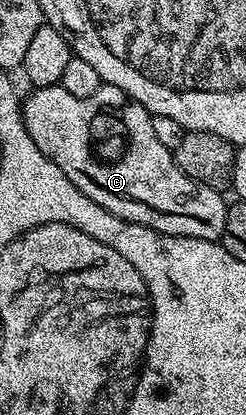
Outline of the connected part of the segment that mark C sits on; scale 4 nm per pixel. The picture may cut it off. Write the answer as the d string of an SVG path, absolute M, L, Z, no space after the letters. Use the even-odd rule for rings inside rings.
M53 84L52 86L44 86L43 88L34 88L31 96L21 101L22 105L22 121L28 130L28 134L32 138L32 142L36 142L36 146L49 160L56 162L56 166L60 166L60 170L68 178L68 182L72 182L72 186L76 186L85 196L92 198L92 202L96 202L106 212L116 214L121 220L127 220L133 224L143 224L157 232L163 232L169 236L187 236L188 238L200 238L201 240L217 240L221 241L224 234L224 218L228 207L228 200L225 200L223 193L216 188L209 188L200 182L196 182L192 178L188 178L188 174L184 174L180 170L180 166L176 166L174 154L160 142L156 142L156 134L152 134L152 114L140 102L136 102L128 94L124 94L124 90L120 90L111 84L103 84L100 90L96 90L96 94L92 94L89 98L72 98L72 94L68 94L68 90L64 90L61 84Z

